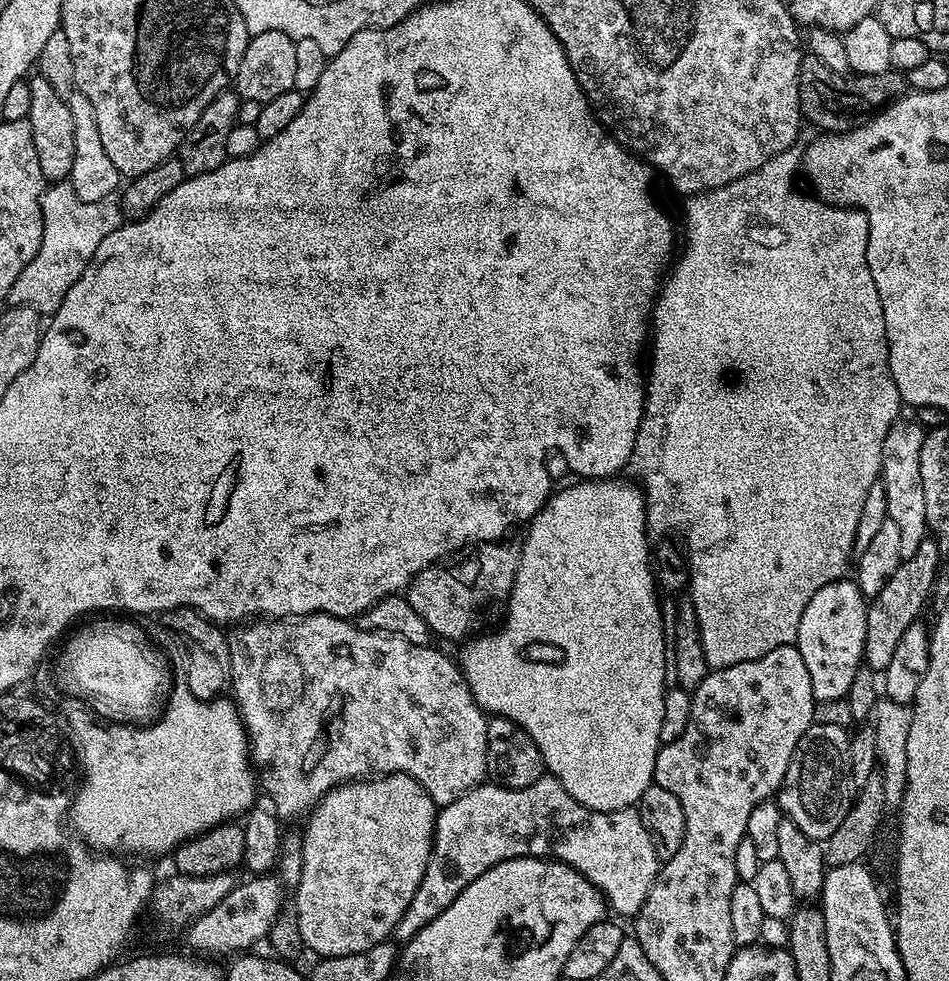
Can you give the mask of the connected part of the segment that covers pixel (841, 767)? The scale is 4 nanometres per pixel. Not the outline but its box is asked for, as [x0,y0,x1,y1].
[778,723,854,842]

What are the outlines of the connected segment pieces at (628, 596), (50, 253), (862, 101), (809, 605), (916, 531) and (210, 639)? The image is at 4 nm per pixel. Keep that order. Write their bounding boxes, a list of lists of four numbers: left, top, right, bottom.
[[458,478,666,812],[7,182,122,318],[798,55,909,134],[795,578,867,701],[879,422,929,560],[158,608,232,700]]

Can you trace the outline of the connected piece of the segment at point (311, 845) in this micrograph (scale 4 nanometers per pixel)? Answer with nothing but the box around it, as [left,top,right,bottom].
[294,774,438,958]

